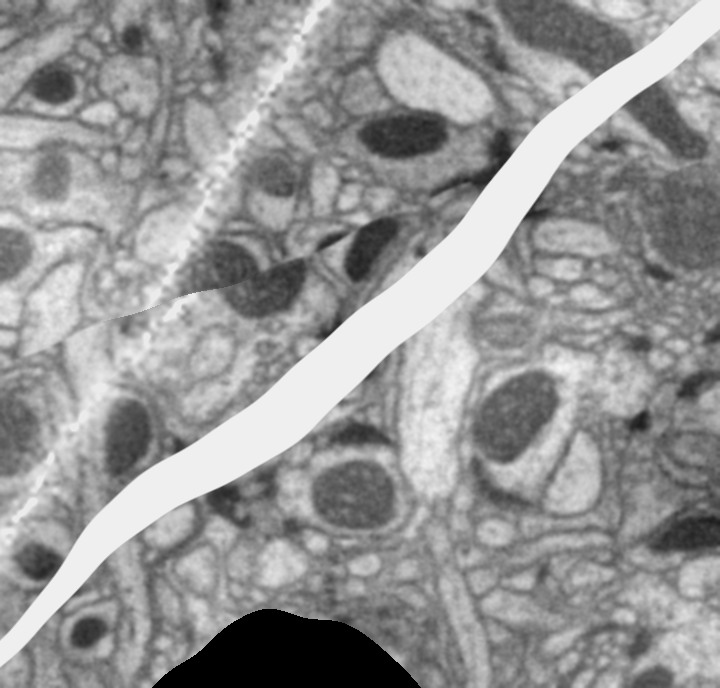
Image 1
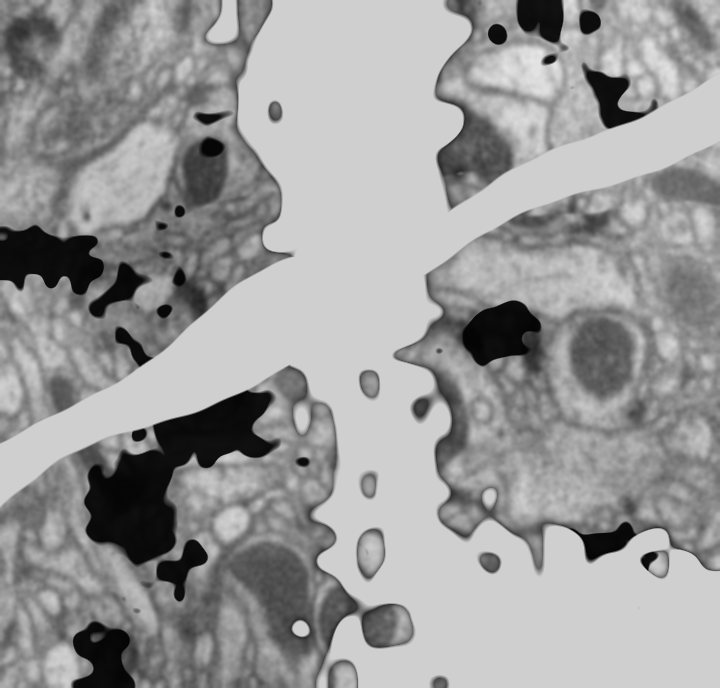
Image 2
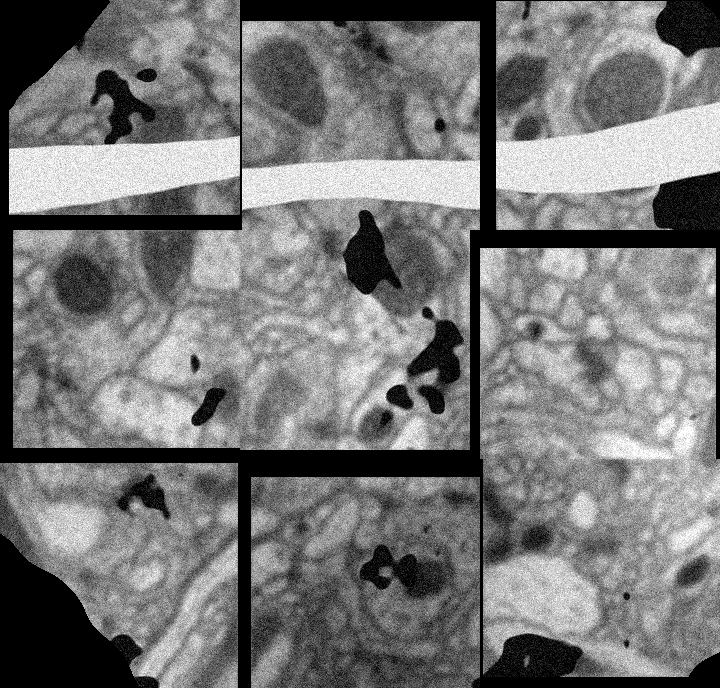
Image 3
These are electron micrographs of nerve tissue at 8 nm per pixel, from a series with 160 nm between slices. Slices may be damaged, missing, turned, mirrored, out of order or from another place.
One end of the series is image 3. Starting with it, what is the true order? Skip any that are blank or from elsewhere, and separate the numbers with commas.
3, 2, 1

